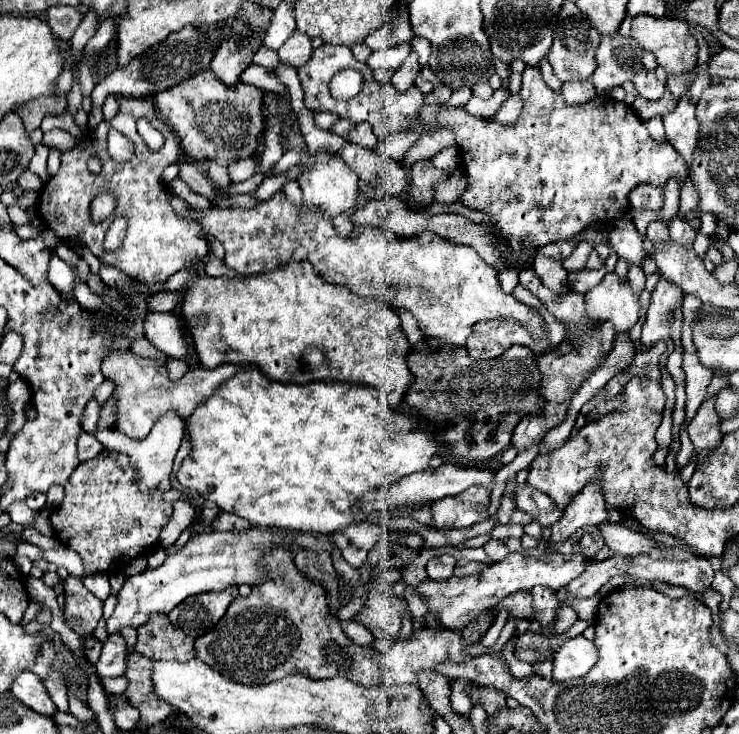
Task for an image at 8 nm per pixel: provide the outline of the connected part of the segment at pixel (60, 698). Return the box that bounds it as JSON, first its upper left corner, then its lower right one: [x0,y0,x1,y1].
[45,671,69,713]

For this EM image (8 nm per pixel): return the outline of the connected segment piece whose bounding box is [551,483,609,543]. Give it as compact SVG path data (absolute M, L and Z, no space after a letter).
M595 483L585 485L585 489L575 495L575 499L565 509L563 517L551 525L551 541L567 541L579 527L599 525L609 519L609 509L603 501L601 487Z

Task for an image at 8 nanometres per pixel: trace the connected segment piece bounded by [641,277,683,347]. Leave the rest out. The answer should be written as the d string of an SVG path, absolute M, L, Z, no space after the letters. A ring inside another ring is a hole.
M661 277L655 291L651 293L651 305L641 333L643 347L653 347L657 341L669 339L671 311L673 305L679 303L681 299L683 299L683 291L679 291L679 287L671 287L671 283L667 283L667 279Z

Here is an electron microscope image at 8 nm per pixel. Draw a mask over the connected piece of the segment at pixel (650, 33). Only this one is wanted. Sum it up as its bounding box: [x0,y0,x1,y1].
[631,15,697,75]

